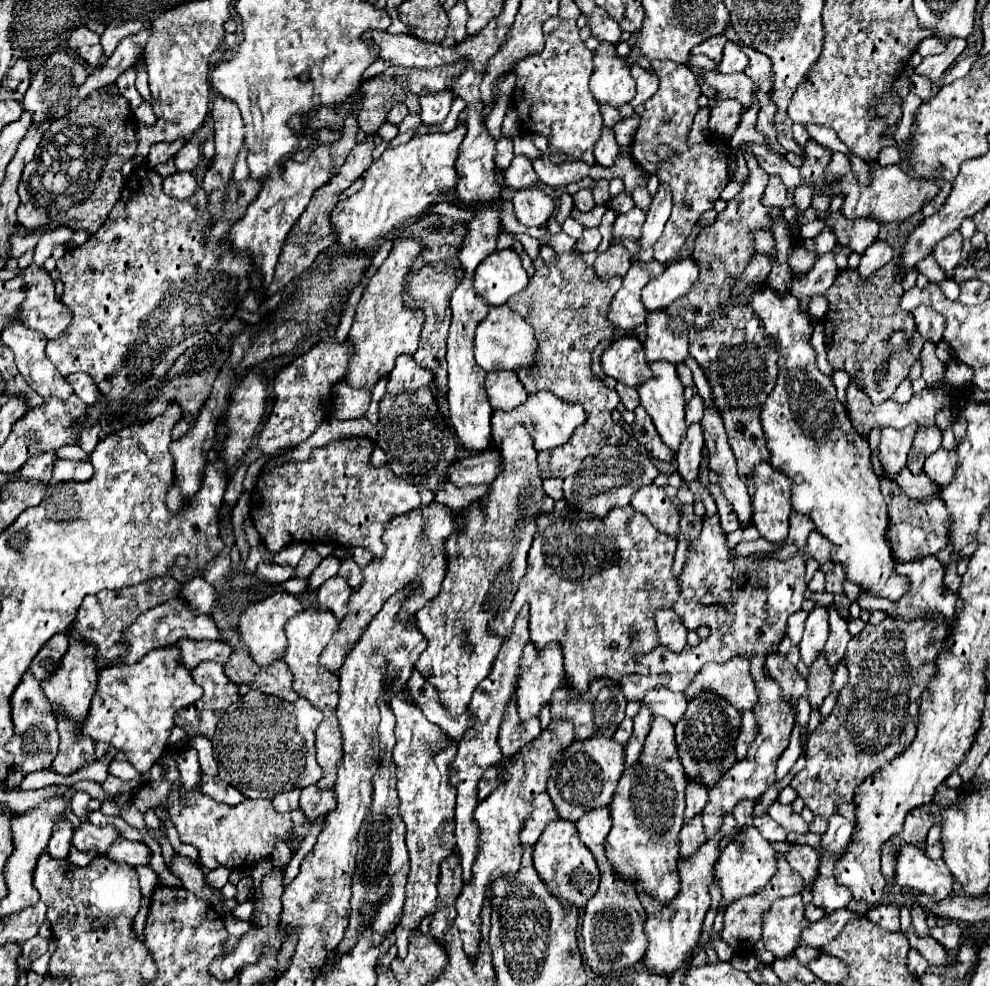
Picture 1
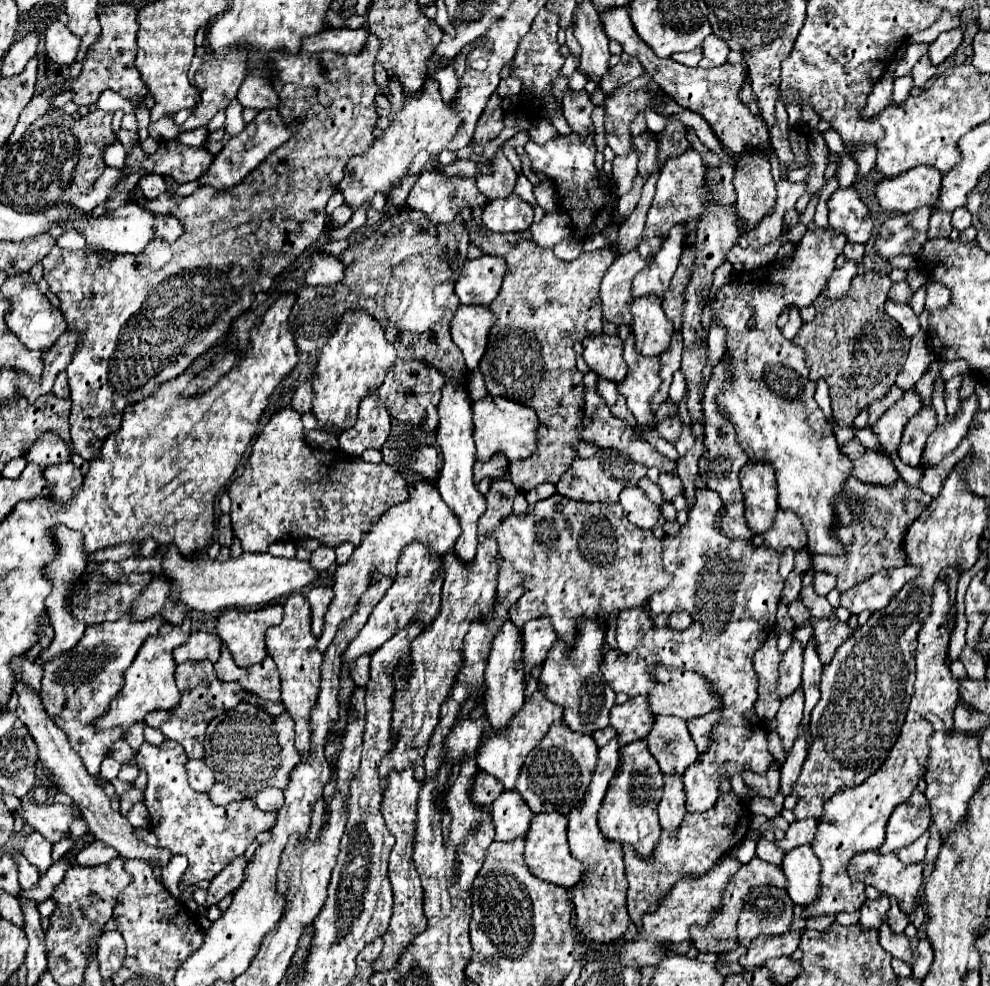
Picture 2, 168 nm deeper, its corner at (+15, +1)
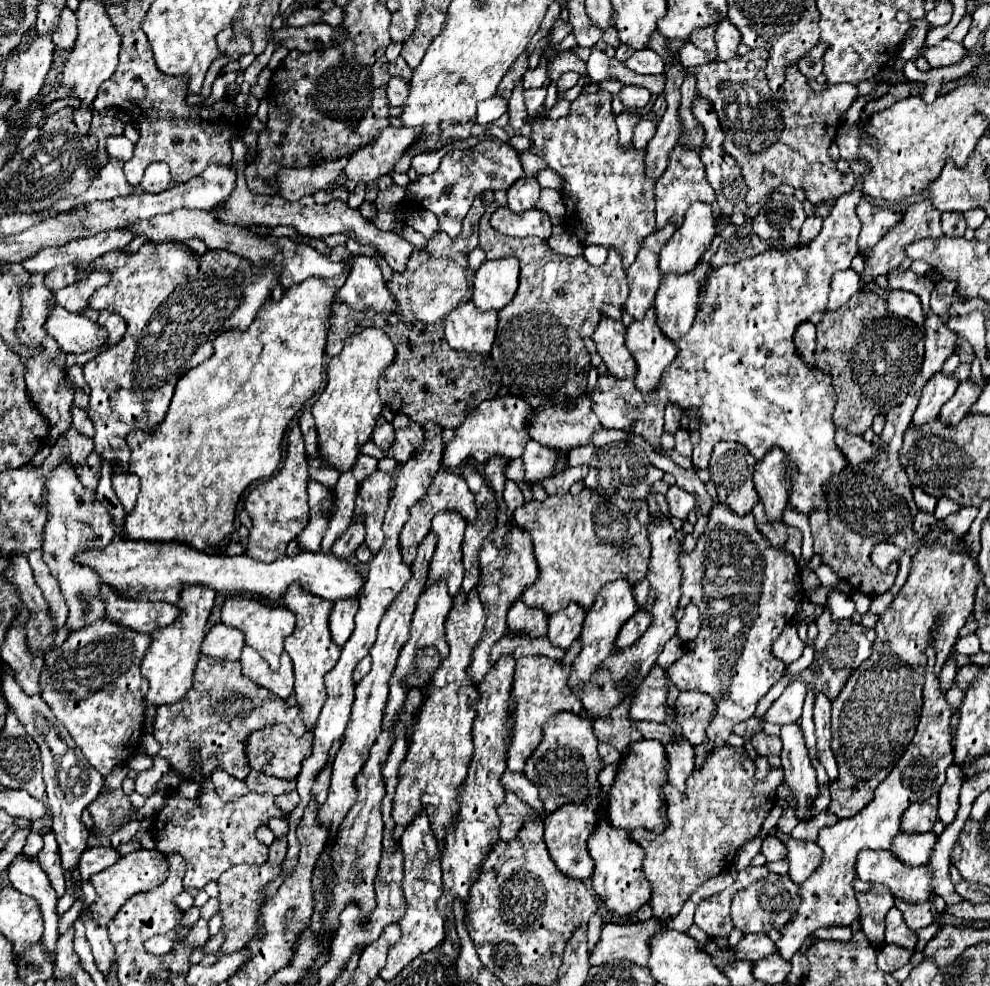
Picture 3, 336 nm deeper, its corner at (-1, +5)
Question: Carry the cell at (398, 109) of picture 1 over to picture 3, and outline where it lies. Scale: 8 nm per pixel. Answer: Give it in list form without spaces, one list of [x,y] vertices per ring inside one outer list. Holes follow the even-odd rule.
[[[390,78],[386,92],[388,92],[388,102],[392,108],[402,106],[408,96],[408,82],[402,78]]]

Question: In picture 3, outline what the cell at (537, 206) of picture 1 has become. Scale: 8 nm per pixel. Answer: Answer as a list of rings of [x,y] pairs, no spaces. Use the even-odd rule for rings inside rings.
[[[500,206],[492,218],[490,224],[494,230],[508,234],[508,236],[538,236],[538,238],[548,238],[552,232],[552,222],[546,212],[540,212],[536,208],[528,212],[512,212],[508,206]]]

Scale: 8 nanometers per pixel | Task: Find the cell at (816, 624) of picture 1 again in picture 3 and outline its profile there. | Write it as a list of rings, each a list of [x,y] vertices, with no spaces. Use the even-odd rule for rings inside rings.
[[[794,680],[786,686],[782,696],[768,708],[764,720],[772,724],[790,724],[800,718],[802,704],[806,696],[806,684],[804,680]]]

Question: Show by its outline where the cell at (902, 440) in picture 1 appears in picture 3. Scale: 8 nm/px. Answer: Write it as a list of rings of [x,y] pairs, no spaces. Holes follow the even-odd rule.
[[[936,372],[928,380],[928,384],[924,386],[924,390],[922,390],[920,404],[914,410],[914,414],[912,414],[912,426],[920,428],[922,424],[934,420],[938,416],[944,400],[948,400],[954,394],[956,388],[958,388],[958,380],[956,378],[944,376],[942,372]]]

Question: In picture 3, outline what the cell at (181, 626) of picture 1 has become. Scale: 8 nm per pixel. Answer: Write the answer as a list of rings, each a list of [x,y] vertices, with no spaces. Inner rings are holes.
[[[100,620],[88,628],[72,632],[60,648],[44,654],[44,672],[40,676],[42,700],[52,708],[52,712],[66,726],[86,760],[102,776],[108,776],[114,766],[128,762],[140,746],[144,720],[142,700],[148,690],[148,682],[140,674],[140,664],[150,644],[152,636],[140,636],[140,632],[132,632],[132,628],[112,624],[112,620]]]

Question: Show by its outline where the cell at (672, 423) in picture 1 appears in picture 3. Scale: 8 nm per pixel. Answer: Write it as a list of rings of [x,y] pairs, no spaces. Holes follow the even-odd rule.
[[[652,308],[646,312],[644,320],[634,320],[630,324],[626,330],[626,346],[638,366],[638,374],[634,378],[636,388],[642,394],[656,390],[678,350],[658,328]]]

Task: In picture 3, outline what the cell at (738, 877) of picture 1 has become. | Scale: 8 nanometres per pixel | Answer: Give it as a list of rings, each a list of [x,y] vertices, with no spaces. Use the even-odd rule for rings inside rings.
[[[650,918],[634,924],[604,924],[600,942],[590,954],[590,964],[608,964],[612,960],[630,960],[642,968],[648,964],[648,936],[666,930],[668,920]]]

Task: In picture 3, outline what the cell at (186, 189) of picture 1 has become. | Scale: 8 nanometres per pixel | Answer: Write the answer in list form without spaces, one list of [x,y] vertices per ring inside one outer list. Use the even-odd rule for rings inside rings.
[[[154,162],[146,168],[144,172],[144,178],[140,182],[140,186],[146,190],[146,192],[152,192],[152,194],[158,194],[158,192],[164,192],[168,190],[172,184],[172,178],[170,178],[170,170],[168,170],[168,164],[164,162]]]

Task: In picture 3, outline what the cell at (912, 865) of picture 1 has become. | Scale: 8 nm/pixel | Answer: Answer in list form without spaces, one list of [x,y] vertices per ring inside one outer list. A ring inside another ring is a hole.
[[[864,850],[858,856],[856,862],[856,872],[858,878],[870,884],[884,884],[890,888],[890,892],[896,898],[902,898],[904,902],[910,904],[924,904],[932,900],[932,872],[928,866],[908,866],[902,860],[898,860],[890,850]]]

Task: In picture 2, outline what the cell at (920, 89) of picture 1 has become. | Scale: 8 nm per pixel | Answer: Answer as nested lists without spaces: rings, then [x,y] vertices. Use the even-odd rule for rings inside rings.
[[[922,56],[912,68],[912,78],[918,88],[924,88],[936,74],[938,74],[938,68],[930,62],[928,56]]]

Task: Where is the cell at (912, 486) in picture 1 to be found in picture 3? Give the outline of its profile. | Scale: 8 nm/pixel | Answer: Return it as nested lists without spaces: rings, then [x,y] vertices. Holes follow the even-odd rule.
[[[844,428],[836,430],[836,444],[850,464],[864,464],[864,460],[872,460],[872,456],[876,456],[876,448],[870,442],[866,442],[862,436],[844,432]]]

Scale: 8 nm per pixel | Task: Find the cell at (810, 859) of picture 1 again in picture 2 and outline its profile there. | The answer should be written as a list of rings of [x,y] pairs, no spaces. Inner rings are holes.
[[[760,838],[758,840],[756,856],[762,858],[762,860],[766,860],[766,862],[770,862],[770,864],[776,864],[776,866],[780,866],[782,864],[782,858],[784,858],[782,850],[778,850],[776,844],[774,842],[768,842],[766,838]]]

